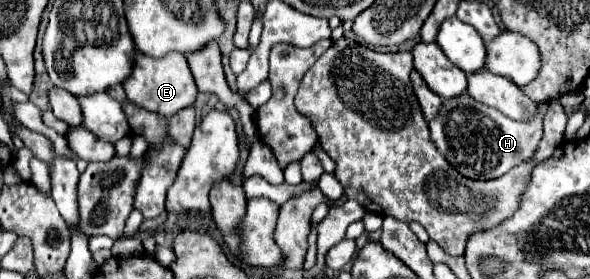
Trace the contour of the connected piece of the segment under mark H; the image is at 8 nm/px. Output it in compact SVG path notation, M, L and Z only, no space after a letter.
M469 94L445 100L437 118L429 122L431 138L447 162L463 176L473 180L491 180L509 172L513 166L533 156L543 136L543 114L547 104L539 104L537 118L531 122L515 122L499 110L475 102Z

